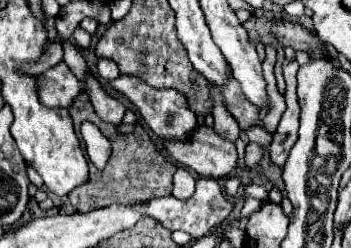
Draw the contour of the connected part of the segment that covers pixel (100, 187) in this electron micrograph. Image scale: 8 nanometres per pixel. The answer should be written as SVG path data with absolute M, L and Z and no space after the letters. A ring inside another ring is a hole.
M83 92L69 106L69 114L73 118L73 124L75 124L77 132L79 132L81 122L89 120L105 134L105 138L113 146L113 154L111 154L105 170L97 170L93 164L89 164L89 182L85 186L79 186L77 190L73 190L73 194L69 194L69 202L73 204L75 210L91 212L95 208L109 206L111 202L117 202L117 204L143 204L143 202L149 202L151 198L159 198L159 196L169 196L171 194L173 174L177 170L177 164L165 160L165 156L157 150L157 146L153 144L153 140L149 138L149 134L143 128L137 126L137 136L135 136L135 132L131 132L127 136L121 136L117 132L117 126L103 122L93 112L93 106L91 106L87 94L83 94ZM151 154L153 154L153 162L151 162Z

